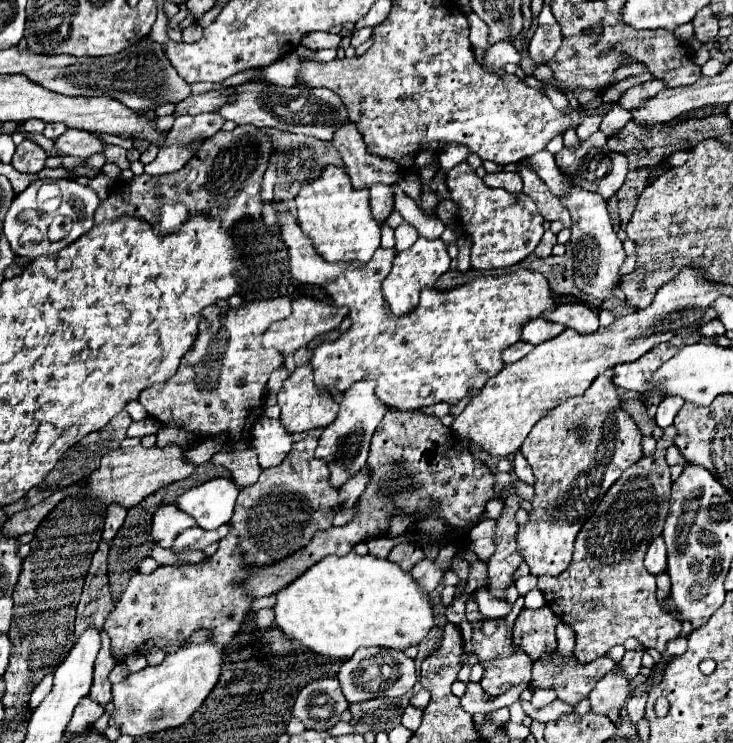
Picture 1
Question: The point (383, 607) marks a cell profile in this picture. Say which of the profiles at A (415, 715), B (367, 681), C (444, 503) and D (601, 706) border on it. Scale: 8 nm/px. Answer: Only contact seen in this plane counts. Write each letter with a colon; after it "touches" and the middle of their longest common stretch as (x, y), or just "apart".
A: apart
B: touches (373, 646)
C: touches (311, 566)
D: apart

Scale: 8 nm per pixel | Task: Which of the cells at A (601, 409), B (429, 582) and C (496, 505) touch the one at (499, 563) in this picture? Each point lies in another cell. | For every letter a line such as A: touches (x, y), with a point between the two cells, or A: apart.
A: touches (516, 545)
B: apart
C: touches (502, 509)

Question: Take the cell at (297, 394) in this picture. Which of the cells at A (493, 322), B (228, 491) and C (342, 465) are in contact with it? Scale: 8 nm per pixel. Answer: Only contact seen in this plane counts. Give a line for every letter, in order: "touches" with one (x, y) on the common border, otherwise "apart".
A: touches (315, 381)
B: apart
C: touches (335, 415)

